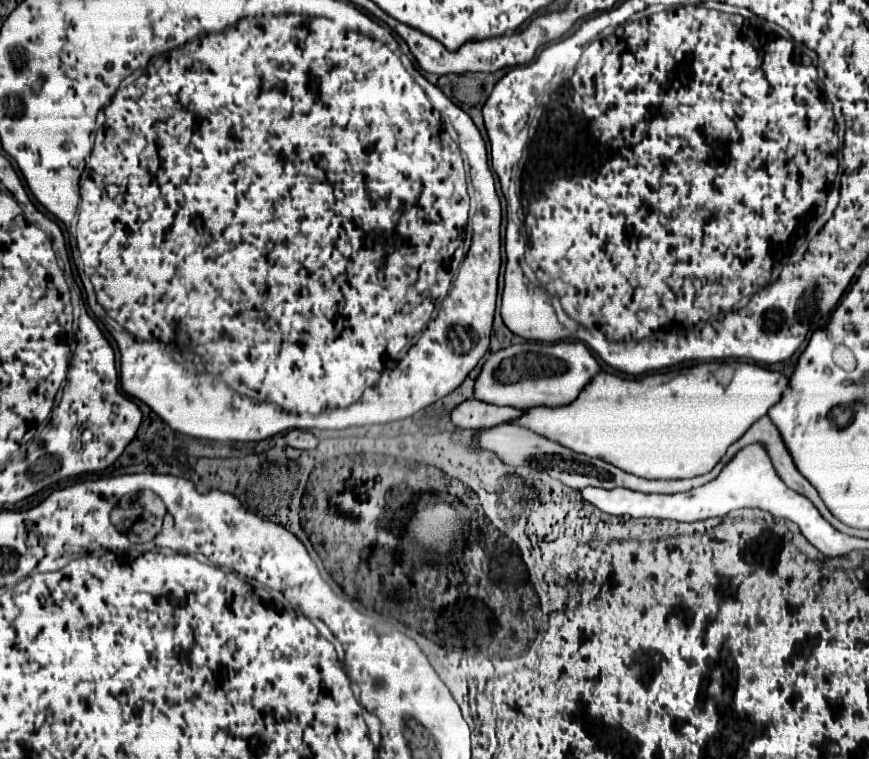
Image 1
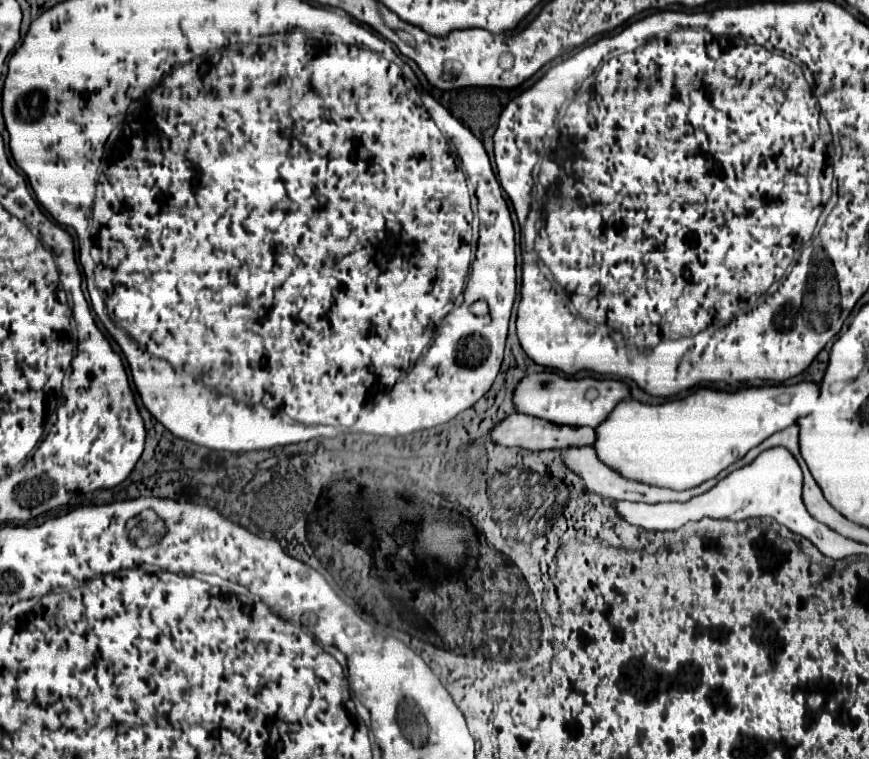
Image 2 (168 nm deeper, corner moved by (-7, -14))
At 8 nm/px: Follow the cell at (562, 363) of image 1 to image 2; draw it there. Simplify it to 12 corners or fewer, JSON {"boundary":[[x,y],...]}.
{"boundary":[[556,369],[516,383],[516,413],[596,427],[626,399],[614,379]]}

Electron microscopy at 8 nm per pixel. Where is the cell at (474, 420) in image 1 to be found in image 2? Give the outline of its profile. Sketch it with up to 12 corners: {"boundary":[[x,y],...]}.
{"boundary":[[510,415],[490,429],[502,447],[556,449],[592,445],[590,427]]}

